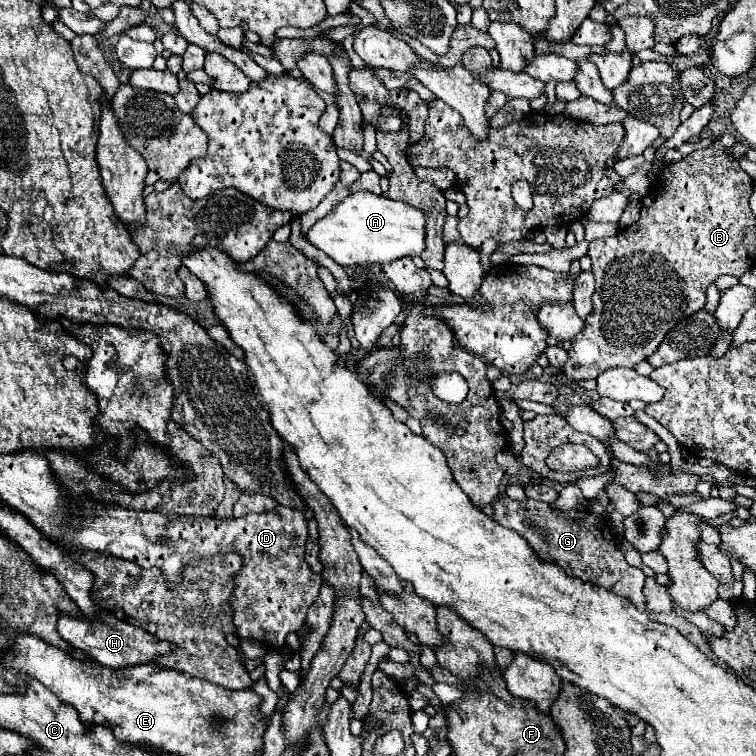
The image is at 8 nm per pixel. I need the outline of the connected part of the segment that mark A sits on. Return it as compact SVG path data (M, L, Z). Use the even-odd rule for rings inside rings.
M359 190L349 194L341 204L337 204L335 210L315 222L307 234L307 240L341 266L389 264L405 256L423 254L425 224L427 216L421 208Z

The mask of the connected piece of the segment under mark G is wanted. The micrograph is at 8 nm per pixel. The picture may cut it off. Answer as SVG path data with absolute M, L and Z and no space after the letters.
M507 496L497 498L493 508L495 508L493 518L501 526L519 532L529 542L529 546L537 552L539 558L559 564L573 578L605 586L607 590L631 600L635 606L645 604L645 596L643 596L645 574L639 568L631 568L625 562L625 556L617 548L605 518L597 518L587 510L563 512L563 510L549 508L549 504L545 502L537 502L537 500L517 502Z

